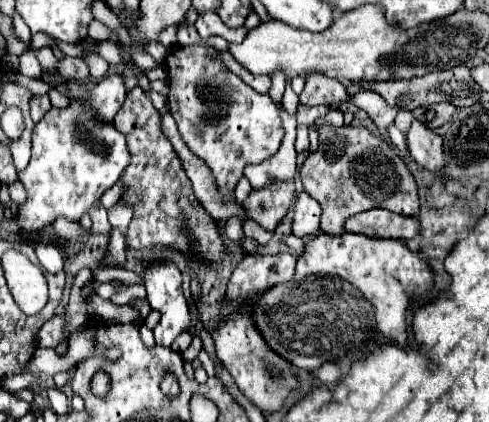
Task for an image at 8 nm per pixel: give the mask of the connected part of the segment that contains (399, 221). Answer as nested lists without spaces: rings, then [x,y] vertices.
[[[370,209],[350,217],[346,231],[382,239],[412,239],[418,235],[418,221],[414,217],[390,213],[388,209]]]

